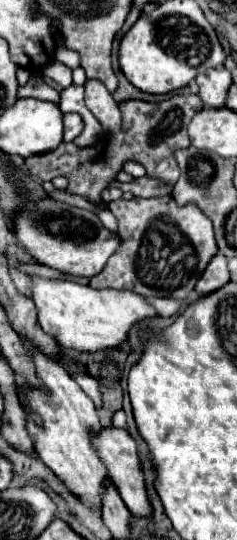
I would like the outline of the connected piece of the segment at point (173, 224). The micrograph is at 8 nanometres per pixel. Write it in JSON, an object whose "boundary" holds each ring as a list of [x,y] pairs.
{"boundary":[[[170,196],[114,200],[110,202],[110,212],[118,220],[122,244],[110,256],[106,268],[90,278],[90,288],[132,290],[140,296],[186,300],[206,270],[206,264],[218,254],[210,220],[192,204],[178,208]]]}

